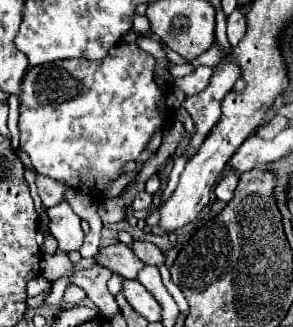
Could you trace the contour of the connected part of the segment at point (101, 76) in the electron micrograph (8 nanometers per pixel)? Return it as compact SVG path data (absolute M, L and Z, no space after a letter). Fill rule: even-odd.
M117 44L109 50L109 54L101 60L85 60L85 58L75 58L75 60L57 60L57 62L49 62L45 66L33 66L25 72L25 78L21 82L21 96L19 96L19 132L21 132L21 150L25 150L35 166L35 170L43 176L49 178L57 178L61 182L65 182L67 186L83 192L83 194L95 194L93 198L101 198L99 194L103 194L107 190L109 184L113 184L125 170L125 164L129 160L137 160L139 154L149 146L151 138L155 132L159 132L165 126L167 114L171 114L171 108L165 104L167 102L167 92L159 88L159 84L155 82L155 58L151 54L147 54L145 50L141 50L137 44ZM159 104L165 106L165 110L159 108Z

